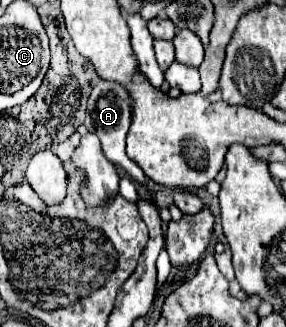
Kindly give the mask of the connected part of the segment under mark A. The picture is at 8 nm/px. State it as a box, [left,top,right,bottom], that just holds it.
[85,81,147,189]

